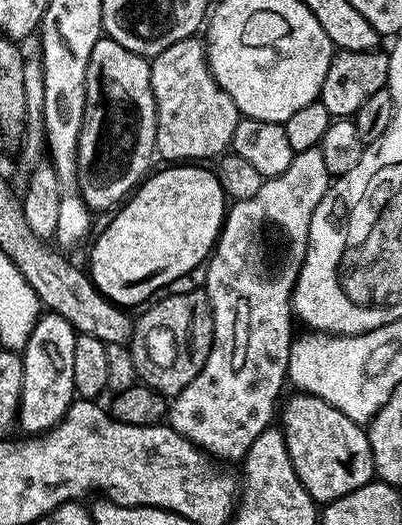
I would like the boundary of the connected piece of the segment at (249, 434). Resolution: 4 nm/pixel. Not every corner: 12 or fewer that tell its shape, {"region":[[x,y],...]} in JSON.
{"region":[[296,153],[228,209],[213,345],[167,423],[244,461],[274,423],[293,288],[330,183]]}

